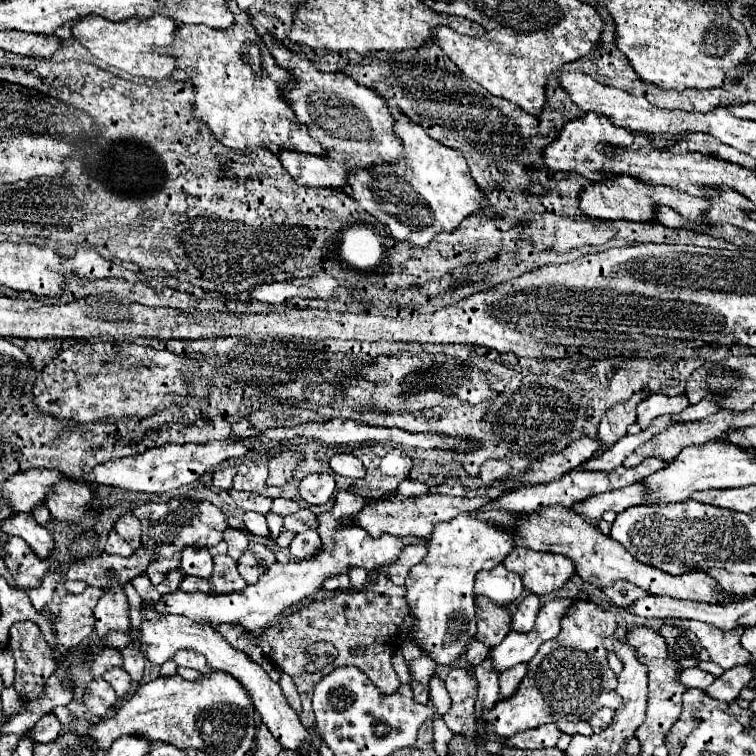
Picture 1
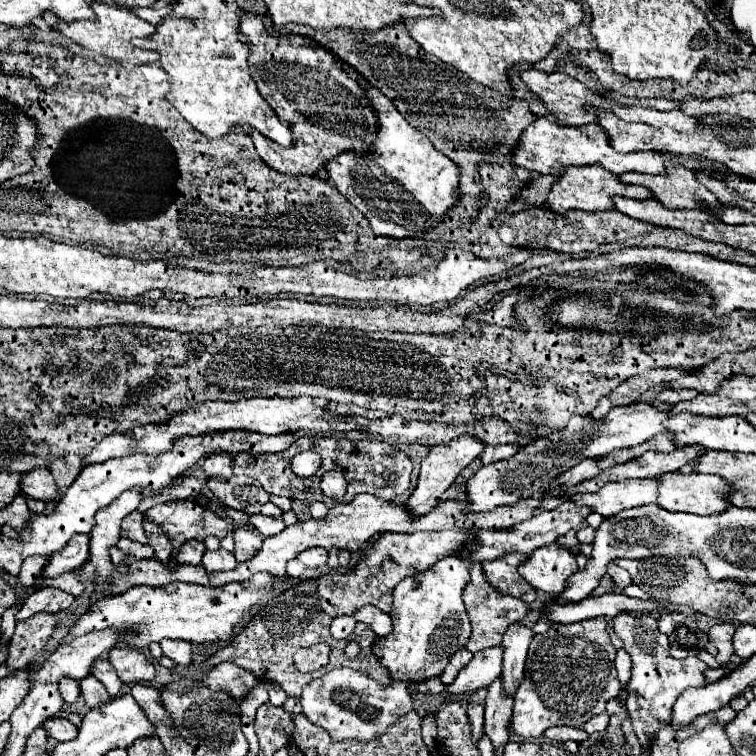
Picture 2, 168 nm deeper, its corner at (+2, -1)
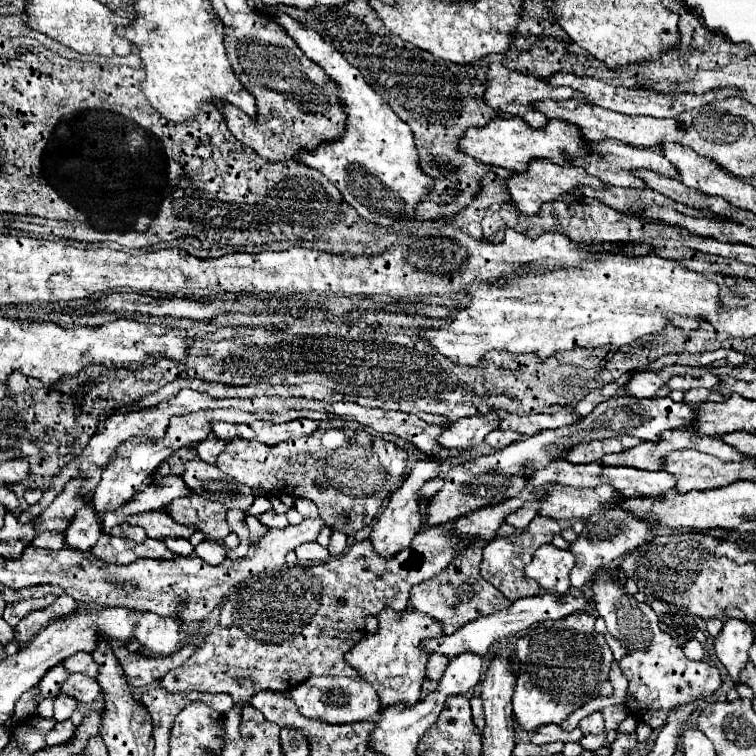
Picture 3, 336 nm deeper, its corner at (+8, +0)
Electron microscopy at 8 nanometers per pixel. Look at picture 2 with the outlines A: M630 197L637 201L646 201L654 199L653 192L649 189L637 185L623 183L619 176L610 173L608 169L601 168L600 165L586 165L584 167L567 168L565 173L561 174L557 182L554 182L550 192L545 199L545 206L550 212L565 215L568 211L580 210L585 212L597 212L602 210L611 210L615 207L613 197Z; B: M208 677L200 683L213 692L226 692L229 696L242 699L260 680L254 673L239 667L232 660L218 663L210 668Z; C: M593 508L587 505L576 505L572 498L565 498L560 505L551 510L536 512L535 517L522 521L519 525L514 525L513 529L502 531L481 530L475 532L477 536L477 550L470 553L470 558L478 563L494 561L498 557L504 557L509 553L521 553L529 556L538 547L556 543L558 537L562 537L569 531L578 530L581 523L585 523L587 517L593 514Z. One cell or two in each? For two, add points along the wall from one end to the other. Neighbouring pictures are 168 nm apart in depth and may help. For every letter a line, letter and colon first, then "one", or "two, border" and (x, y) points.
A: one
B: one
C: one

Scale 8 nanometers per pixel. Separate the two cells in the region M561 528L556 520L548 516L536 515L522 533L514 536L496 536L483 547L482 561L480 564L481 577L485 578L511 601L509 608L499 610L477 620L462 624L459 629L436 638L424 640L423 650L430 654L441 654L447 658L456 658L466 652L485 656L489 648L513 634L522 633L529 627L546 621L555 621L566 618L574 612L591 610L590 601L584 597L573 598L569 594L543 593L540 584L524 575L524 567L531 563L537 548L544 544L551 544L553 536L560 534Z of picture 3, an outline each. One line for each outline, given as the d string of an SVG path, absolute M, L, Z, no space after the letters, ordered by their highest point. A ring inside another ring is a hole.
M536 515L522 533L514 536L496 536L483 547L482 561L480 564L481 577L485 578L512 602L519 598L531 597L543 592L540 584L524 575L524 567L531 563L537 548L544 544L551 544L553 536L560 534L561 528L556 520L548 516Z
M542 592L538 595L519 598L516 602L512 602L509 608L499 610L484 616L477 620L471 620L462 624L459 629L448 634L441 635L436 638L424 640L422 643L423 650L430 654L441 654L447 658L456 658L466 652L477 654L477 656L485 656L489 652L489 648L501 640L501 638L509 638L513 634L522 633L529 627L539 623L546 623L546 621L555 621L566 618L574 612L591 610L590 601L584 597L573 598L569 594L555 594Z

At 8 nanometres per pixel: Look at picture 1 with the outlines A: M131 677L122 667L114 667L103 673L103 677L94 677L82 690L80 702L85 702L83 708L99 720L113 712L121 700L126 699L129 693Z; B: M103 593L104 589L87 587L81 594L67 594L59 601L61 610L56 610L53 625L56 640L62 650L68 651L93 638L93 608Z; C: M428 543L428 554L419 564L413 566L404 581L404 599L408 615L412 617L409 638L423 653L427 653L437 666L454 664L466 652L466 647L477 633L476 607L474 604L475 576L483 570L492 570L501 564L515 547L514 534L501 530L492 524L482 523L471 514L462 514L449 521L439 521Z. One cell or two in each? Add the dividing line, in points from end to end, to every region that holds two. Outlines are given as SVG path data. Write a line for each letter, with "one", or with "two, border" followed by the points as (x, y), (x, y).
A: two, border (102, 678), (111, 686), (119, 701)
B: one
C: one

